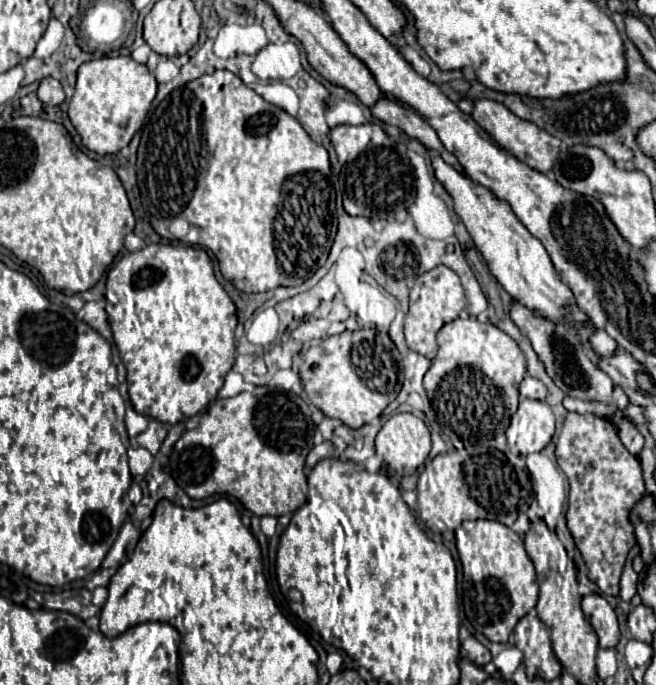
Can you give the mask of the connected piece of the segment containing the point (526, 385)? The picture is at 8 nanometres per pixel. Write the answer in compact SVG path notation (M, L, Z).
M526 376L518 390L520 390L520 398L534 398L534 400L540 400L540 402L546 400L546 386L532 376Z

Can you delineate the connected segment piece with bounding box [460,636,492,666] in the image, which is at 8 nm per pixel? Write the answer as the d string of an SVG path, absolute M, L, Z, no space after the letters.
M470 636L468 640L462 640L460 646L466 650L468 658L474 660L476 664L480 664L480 666L482 666L482 664L488 664L490 658L492 658L490 652L488 652L488 648L484 648L484 646L474 638L474 636Z

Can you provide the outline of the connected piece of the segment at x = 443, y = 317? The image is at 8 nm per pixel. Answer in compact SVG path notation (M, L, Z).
M436 266L428 272L424 272L414 288L410 290L410 310L406 314L404 320L404 336L406 336L406 344L426 356L426 358L434 358L438 352L438 342L436 342L436 332L446 324L458 318L458 314L464 310L466 306L466 298L464 298L464 288L460 284L460 278L454 270L448 270L448 266Z

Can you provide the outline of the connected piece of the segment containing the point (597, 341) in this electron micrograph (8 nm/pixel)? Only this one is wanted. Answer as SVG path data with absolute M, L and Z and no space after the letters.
M596 330L596 334L590 338L590 344L592 344L596 356L600 356L600 358L612 356L612 352L618 348L616 340L612 340L604 330Z

